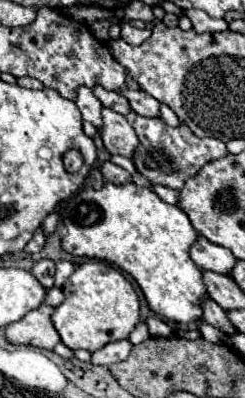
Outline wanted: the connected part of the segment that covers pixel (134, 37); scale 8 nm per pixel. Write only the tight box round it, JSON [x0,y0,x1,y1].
[121,23,149,45]

